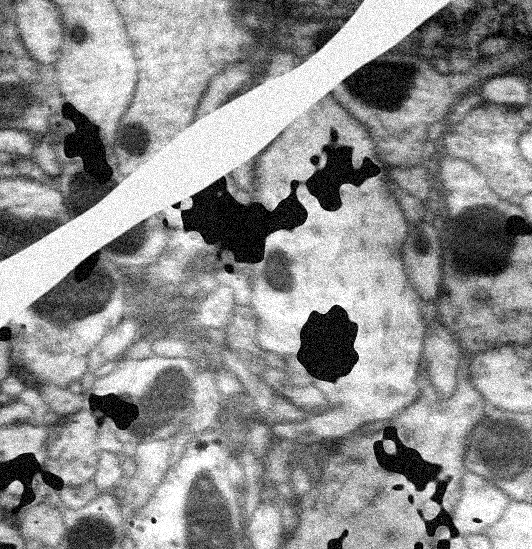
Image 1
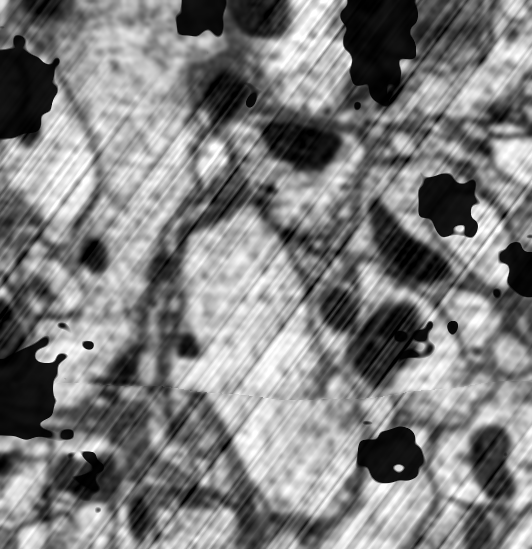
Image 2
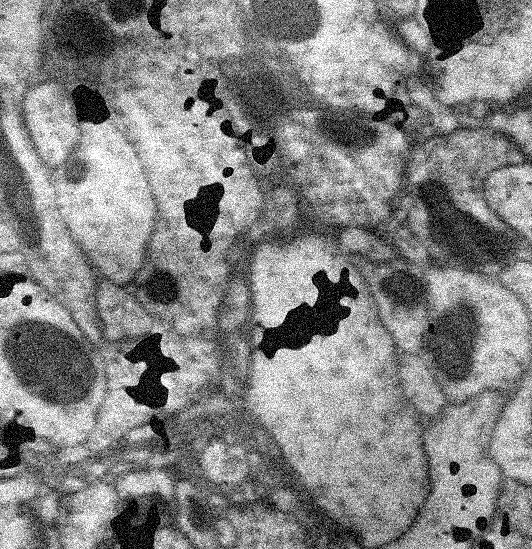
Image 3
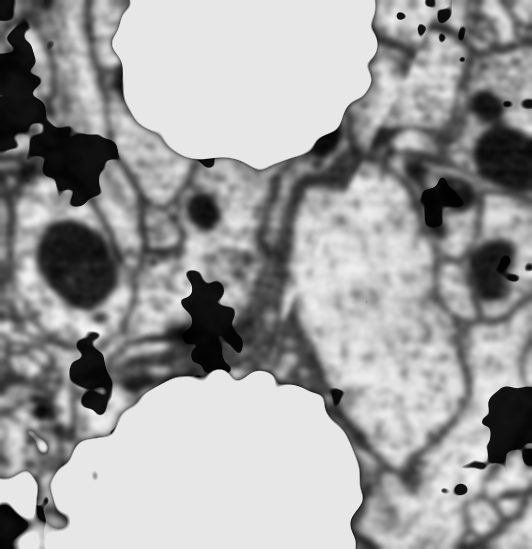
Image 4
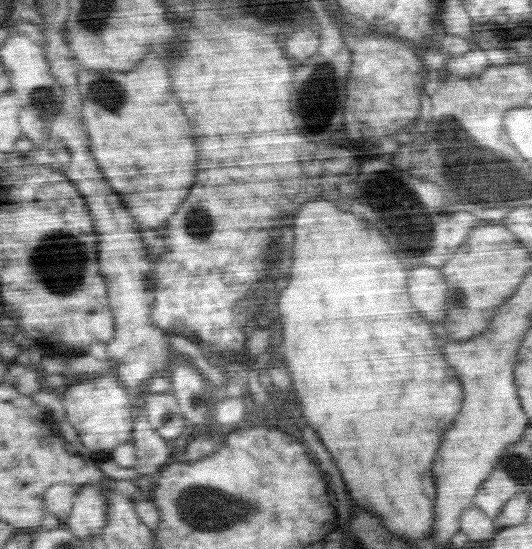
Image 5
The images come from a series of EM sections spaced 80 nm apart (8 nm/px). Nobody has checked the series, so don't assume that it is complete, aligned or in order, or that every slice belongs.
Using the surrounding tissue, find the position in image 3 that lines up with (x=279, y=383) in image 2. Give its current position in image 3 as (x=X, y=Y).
(x=361, y=380)

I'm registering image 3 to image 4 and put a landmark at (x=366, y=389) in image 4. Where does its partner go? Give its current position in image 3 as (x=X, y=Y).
(x=336, y=485)

